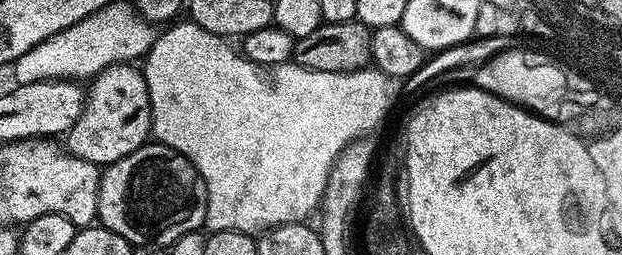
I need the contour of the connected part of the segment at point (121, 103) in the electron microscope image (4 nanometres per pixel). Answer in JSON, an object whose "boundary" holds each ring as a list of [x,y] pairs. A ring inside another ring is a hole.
{"boundary":[[[124,62],[116,65],[115,70],[99,73],[94,77],[91,94],[86,97],[83,113],[81,116],[81,128],[83,124],[83,140],[87,144],[99,144],[97,148],[98,163],[106,166],[125,158],[132,150],[146,145],[149,140],[149,126],[147,121],[151,118],[151,103],[147,93],[147,83],[143,80],[142,71],[130,63]]]}

